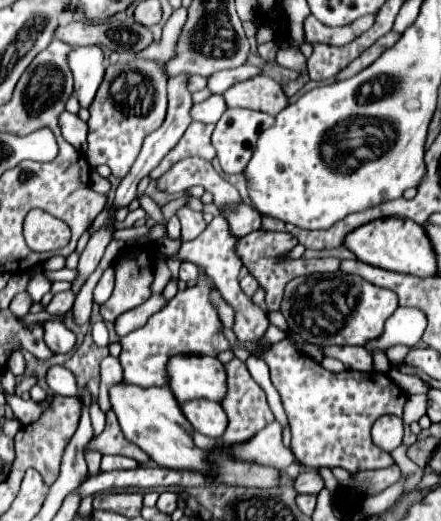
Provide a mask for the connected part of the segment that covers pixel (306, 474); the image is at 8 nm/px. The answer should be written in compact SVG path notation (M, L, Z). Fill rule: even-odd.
M316 469L302 471L294 481L296 493L320 493L322 487L324 487L324 481Z

